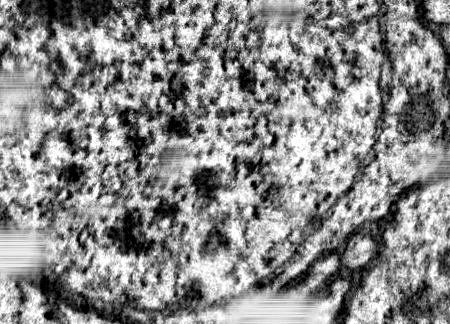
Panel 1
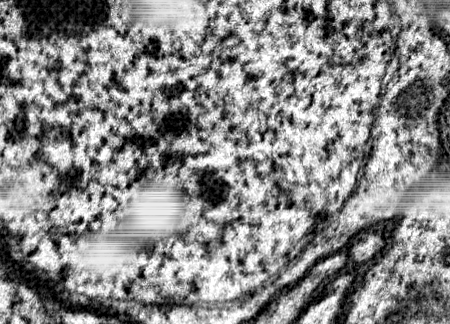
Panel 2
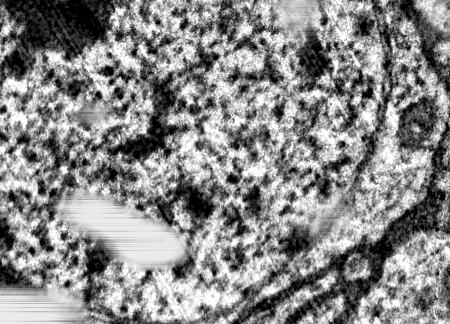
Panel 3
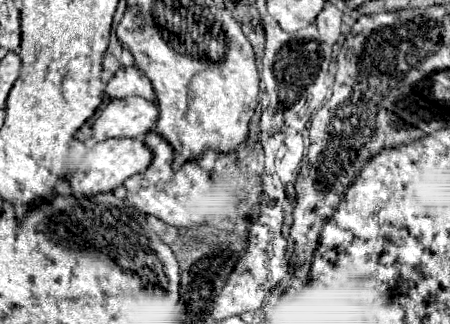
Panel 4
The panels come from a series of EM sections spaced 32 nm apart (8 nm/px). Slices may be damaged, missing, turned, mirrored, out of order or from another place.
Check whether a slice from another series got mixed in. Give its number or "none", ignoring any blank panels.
4

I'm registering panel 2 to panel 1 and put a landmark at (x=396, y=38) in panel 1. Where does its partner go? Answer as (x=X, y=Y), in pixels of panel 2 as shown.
(x=404, y=47)

